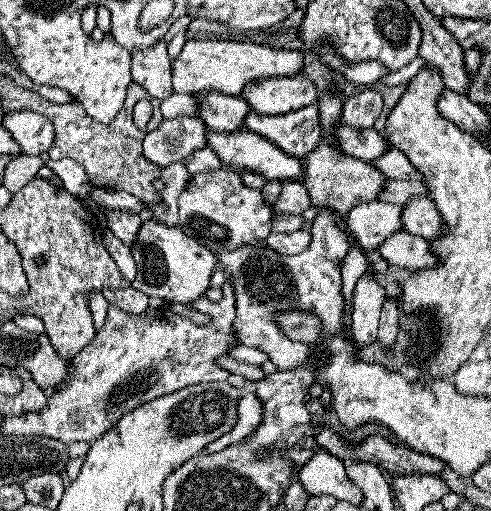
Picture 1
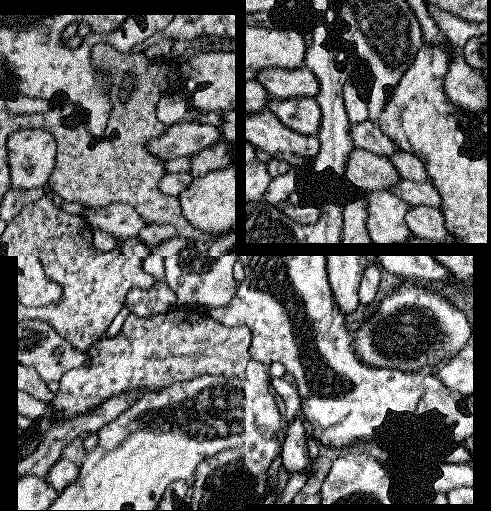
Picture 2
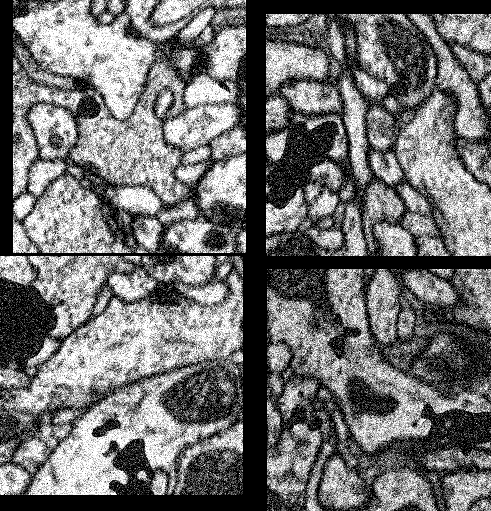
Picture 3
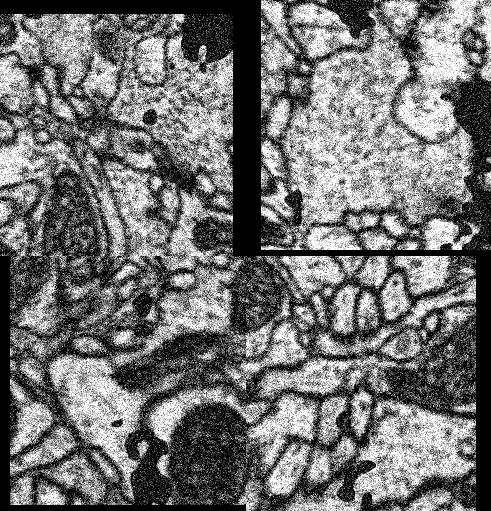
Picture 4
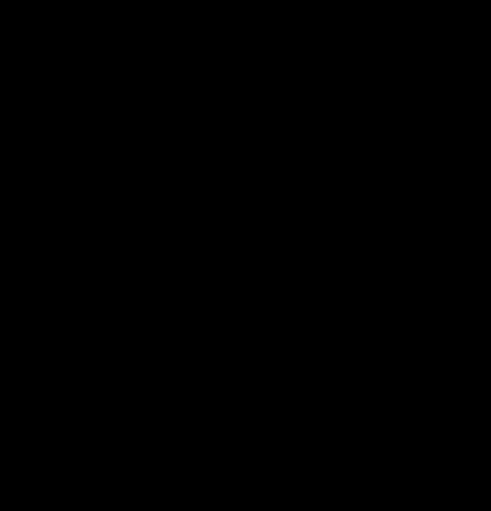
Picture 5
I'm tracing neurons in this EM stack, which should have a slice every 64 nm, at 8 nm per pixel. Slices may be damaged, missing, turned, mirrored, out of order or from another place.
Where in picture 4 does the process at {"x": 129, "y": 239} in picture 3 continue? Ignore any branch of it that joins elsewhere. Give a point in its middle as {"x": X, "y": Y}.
{"x": 203, "y": 184}

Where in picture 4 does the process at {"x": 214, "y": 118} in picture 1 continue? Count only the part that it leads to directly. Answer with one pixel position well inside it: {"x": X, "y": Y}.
{"x": 373, "y": 273}

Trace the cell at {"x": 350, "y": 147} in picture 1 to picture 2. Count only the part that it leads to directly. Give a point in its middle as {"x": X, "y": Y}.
{"x": 367, "y": 137}

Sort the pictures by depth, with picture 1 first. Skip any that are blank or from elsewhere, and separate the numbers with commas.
1, 3, 2, 4

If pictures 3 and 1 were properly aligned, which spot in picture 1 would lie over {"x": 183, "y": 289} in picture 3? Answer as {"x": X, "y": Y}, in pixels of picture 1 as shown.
{"x": 176, "y": 310}

